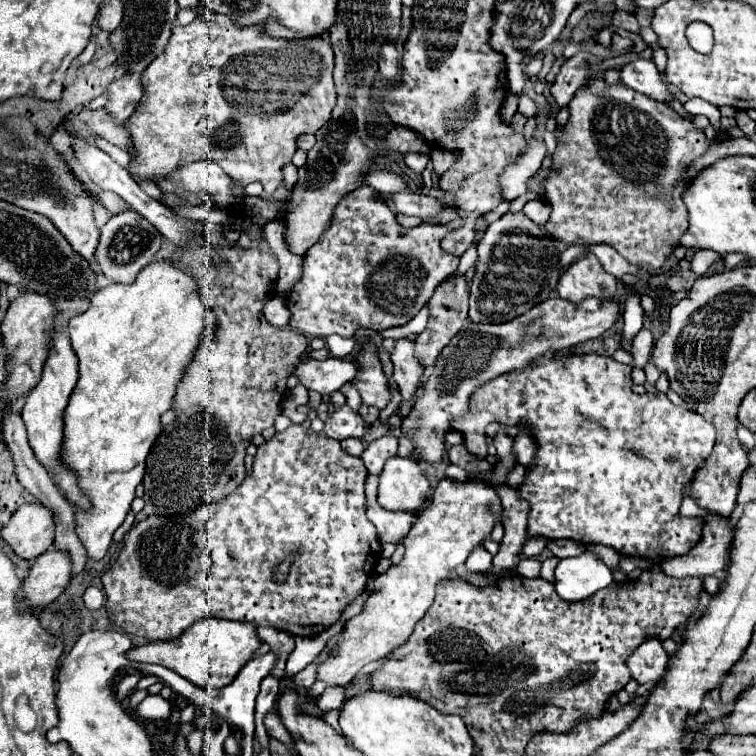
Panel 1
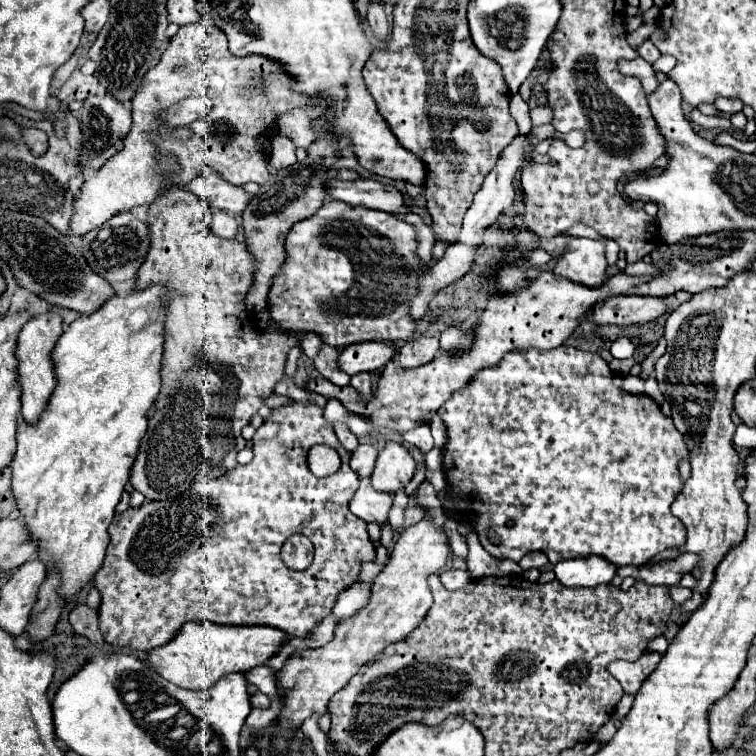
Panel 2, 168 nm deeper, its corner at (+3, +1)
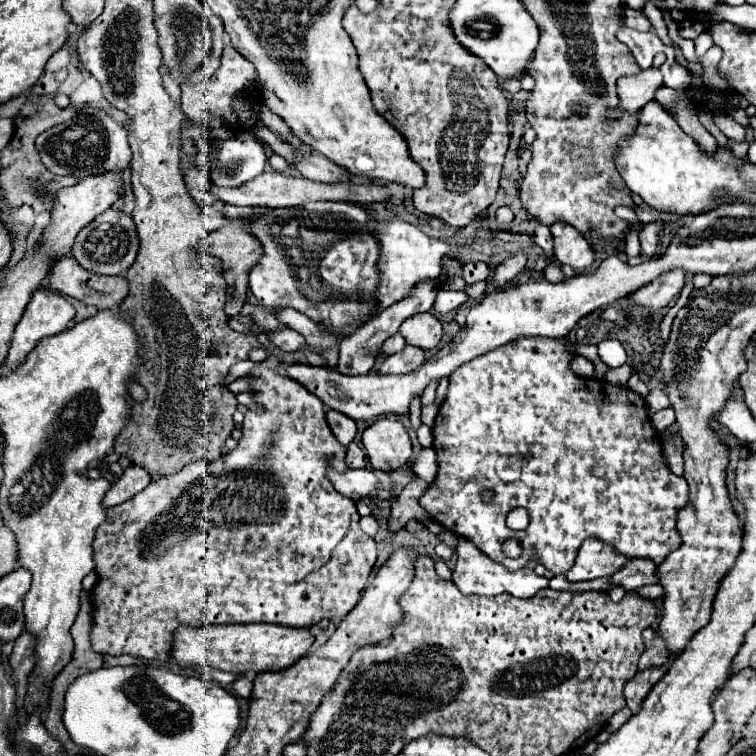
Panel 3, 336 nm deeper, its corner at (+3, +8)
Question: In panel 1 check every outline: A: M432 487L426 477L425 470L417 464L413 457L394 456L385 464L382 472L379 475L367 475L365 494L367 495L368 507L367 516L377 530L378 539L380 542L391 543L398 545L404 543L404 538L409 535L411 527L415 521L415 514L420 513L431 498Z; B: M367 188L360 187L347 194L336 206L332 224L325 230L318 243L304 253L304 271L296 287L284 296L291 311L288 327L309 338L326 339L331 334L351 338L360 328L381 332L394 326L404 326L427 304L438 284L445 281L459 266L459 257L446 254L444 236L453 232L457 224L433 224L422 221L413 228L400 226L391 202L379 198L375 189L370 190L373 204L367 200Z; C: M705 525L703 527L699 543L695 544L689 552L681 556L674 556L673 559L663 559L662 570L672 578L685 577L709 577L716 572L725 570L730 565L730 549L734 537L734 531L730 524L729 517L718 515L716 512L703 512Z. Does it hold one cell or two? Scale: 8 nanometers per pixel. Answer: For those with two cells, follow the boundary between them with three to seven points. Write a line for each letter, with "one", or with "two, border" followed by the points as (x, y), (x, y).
A: two, border (378, 475), (377, 501), (386, 509), (409, 511), (414, 514)
B: one
C: one

